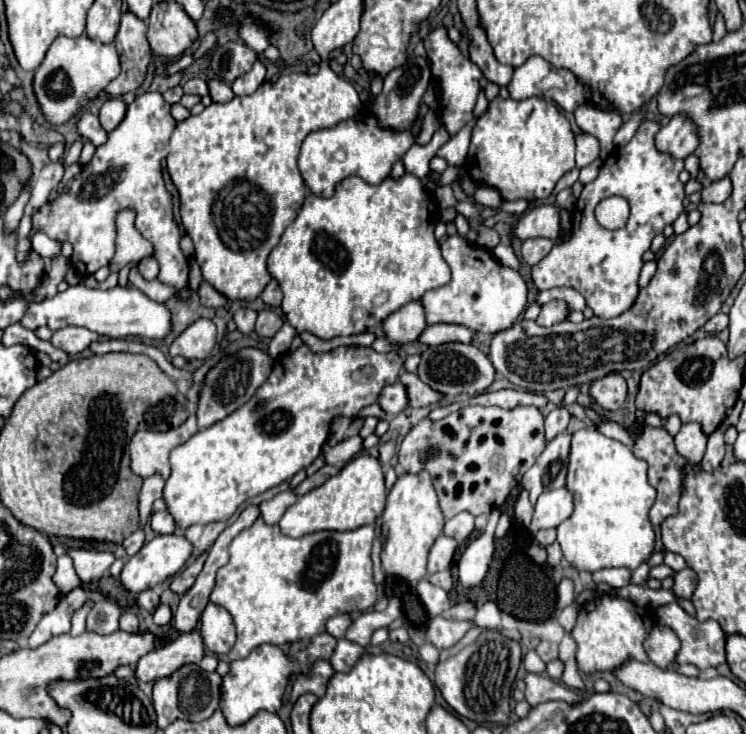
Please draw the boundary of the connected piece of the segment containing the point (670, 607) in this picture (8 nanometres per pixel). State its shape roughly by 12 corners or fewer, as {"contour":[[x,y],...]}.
{"contour":[[677,603],[657,609],[657,621],[681,641],[675,663],[701,671],[725,663],[725,633]]}

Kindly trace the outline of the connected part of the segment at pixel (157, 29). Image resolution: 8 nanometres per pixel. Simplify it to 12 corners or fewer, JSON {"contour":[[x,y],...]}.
{"contour":[[157,1],[147,39],[171,59],[191,49],[197,27],[177,1]]}

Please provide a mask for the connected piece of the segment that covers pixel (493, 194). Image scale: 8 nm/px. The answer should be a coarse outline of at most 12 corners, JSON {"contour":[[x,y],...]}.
{"contour":[[479,185],[473,199],[483,207],[499,207],[501,195],[493,187]]}

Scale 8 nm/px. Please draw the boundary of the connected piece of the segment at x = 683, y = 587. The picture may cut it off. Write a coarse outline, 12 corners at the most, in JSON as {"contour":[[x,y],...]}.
{"contour":[[685,567],[675,575],[673,593],[689,599],[697,585],[697,573]]}

